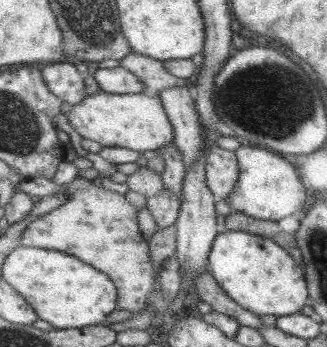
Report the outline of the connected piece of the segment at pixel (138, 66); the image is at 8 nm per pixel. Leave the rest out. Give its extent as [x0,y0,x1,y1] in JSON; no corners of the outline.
[119,50,192,94]

